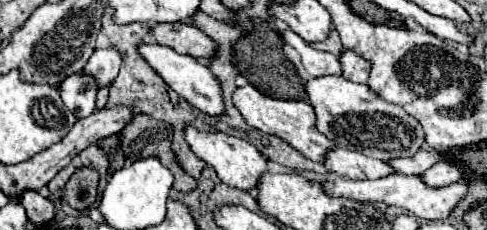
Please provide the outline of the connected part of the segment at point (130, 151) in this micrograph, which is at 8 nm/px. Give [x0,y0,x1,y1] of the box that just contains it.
[121,114,197,192]

